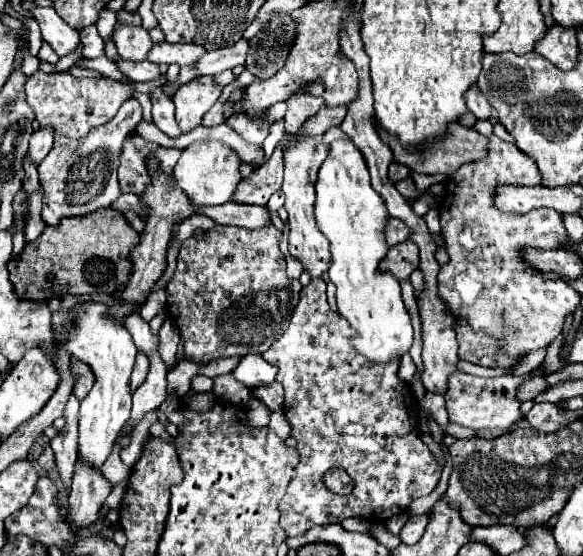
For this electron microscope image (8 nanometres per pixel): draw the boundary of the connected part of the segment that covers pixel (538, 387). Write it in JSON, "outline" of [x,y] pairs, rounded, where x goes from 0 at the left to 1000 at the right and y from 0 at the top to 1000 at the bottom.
{"outline":[[[919,676],[919,680],[913,680],[913,683],[906,683],[902,691],[895,691],[892,698],[889,698],[889,719],[909,719],[909,716],[919,716],[923,709],[930,709],[933,701],[940,701],[943,694],[940,694],[940,687],[937,687],[937,680],[933,676]]]}

